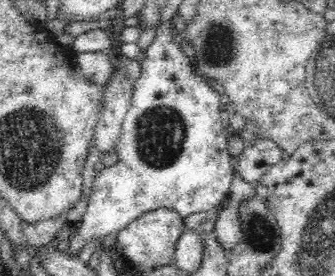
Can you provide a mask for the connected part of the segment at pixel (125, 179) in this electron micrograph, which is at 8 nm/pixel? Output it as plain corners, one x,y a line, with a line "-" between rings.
170,20
159,23
157,36
155,36
155,40
147,47
145,59
141,64
141,74
132,92
130,107
125,113
121,124
119,124
119,134
117,138
115,138
115,152
117,152
119,160
117,160
117,164
107,166
105,170
96,172
92,182
93,188
90,190
87,212
85,212
83,219
77,222
73,234
71,234
70,238
65,242
65,248
62,249
67,255
78,256
83,247
94,239
102,240
104,243
110,242
115,237
116,232
121,231
126,225
131,224
133,220
137,220
139,216
144,216
146,213
165,208
169,211
174,211
179,217
186,219
186,217
191,214
208,212
216,208
219,206
221,200
225,200
225,198
228,197
230,185
234,178
233,172
231,171
231,167
233,167
233,157
227,150
227,136
223,134
225,126
223,126
219,117
219,113
222,111
221,107
223,107
223,104
219,101
221,100
221,95
219,95
219,93
208,84
207,79
197,71
193,58
185,55
185,53
181,51
179,44
172,35
174,29
175,27
171,24

